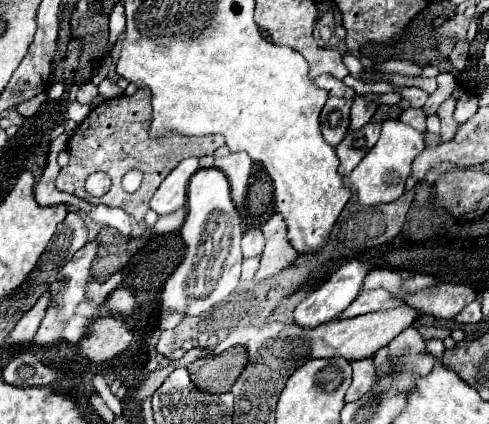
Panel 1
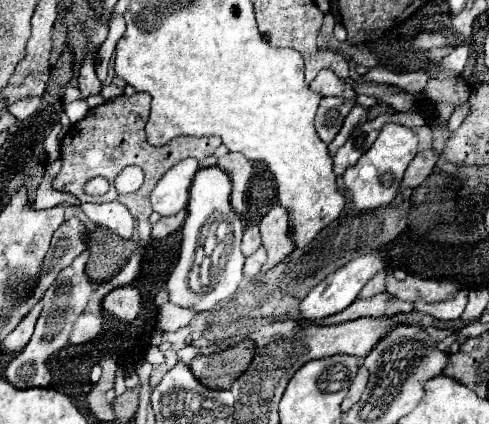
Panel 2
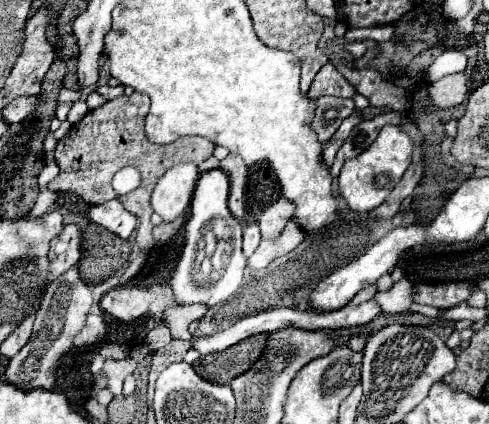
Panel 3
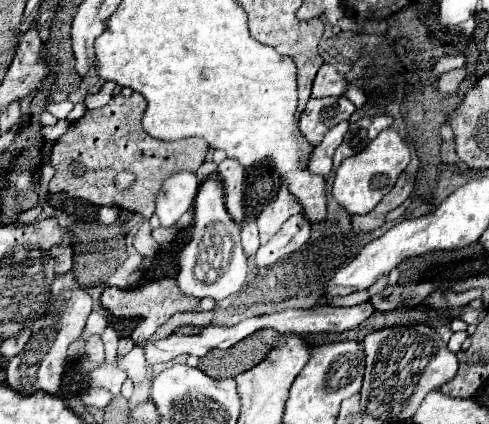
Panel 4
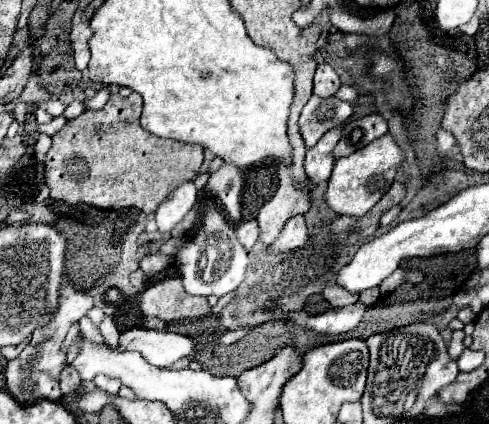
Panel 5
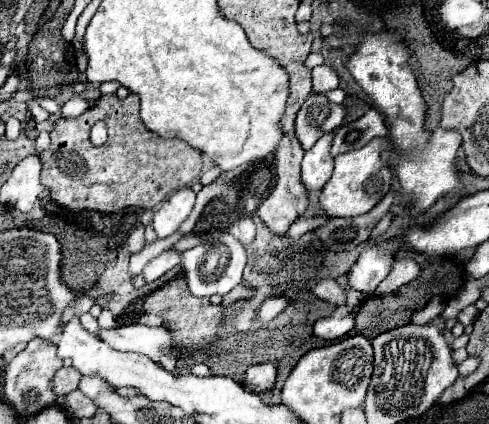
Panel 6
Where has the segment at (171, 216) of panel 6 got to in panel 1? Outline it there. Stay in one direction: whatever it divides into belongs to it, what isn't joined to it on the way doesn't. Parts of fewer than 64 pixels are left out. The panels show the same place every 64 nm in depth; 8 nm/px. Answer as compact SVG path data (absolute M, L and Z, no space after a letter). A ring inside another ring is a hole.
M186 158L182 160L160 184L160 188L156 190L156 194L150 200L150 208L154 212L162 214L170 214L176 212L178 208L182 208L186 204L186 188L188 188L188 180L192 178L192 174L198 172L198 158Z

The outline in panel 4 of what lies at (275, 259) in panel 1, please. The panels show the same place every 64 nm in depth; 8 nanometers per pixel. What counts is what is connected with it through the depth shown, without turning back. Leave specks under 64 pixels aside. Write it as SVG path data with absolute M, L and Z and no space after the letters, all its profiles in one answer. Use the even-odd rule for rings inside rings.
M282 186L282 190L276 196L276 200L272 200L258 216L258 228L260 228L262 244L268 238L272 238L290 216L300 214L300 212L302 212L300 202L286 190L286 186Z

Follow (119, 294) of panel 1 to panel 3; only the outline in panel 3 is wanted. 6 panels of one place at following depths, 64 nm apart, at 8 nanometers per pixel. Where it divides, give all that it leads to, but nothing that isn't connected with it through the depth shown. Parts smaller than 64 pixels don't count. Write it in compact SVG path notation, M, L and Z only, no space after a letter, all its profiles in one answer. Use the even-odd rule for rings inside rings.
M154 284L150 288L116 286L104 294L100 306L122 322L134 321L140 316L149 316L149 323L141 334L144 340L148 333L161 324L164 308L176 304L172 300L172 288L168 284Z

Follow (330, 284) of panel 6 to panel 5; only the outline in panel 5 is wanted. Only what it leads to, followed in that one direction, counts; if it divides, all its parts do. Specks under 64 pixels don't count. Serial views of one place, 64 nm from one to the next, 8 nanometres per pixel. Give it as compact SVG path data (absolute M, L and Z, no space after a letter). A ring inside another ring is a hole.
M332 284L328 286L324 292L324 298L330 302L330 306L346 306L346 304L354 304L358 302L360 294L352 294L352 292L344 292L340 286Z

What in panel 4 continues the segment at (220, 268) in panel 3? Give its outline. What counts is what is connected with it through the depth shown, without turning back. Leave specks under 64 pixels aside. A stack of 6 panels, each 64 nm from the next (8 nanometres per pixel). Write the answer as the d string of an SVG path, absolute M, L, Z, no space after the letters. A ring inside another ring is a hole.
M218 174L208 176L200 182L196 200L194 200L194 222L192 222L192 238L180 254L178 260L178 288L182 294L192 298L212 298L216 302L224 300L230 294L236 294L248 270L248 258L242 252L240 244L240 226L230 218L224 206L224 186Z

